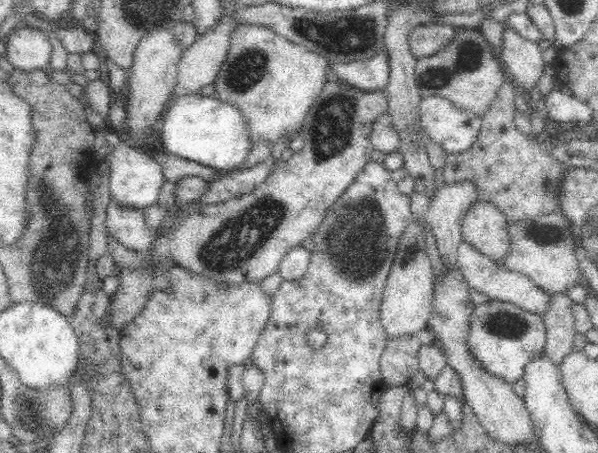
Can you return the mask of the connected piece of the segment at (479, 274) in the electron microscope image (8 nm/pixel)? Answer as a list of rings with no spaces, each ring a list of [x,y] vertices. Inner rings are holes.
[[[464,238],[461,239],[458,246],[458,263],[458,268],[469,286],[485,293],[490,300],[513,303],[513,305],[533,314],[539,315],[546,312],[548,297],[542,289],[533,284],[528,276],[509,270],[501,263],[496,263]]]

